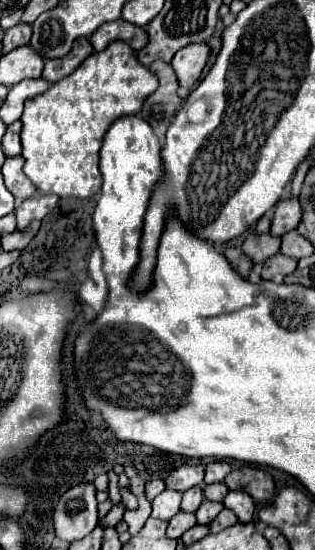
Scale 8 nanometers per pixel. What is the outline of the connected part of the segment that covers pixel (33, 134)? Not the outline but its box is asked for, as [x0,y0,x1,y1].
[21,41,157,199]

